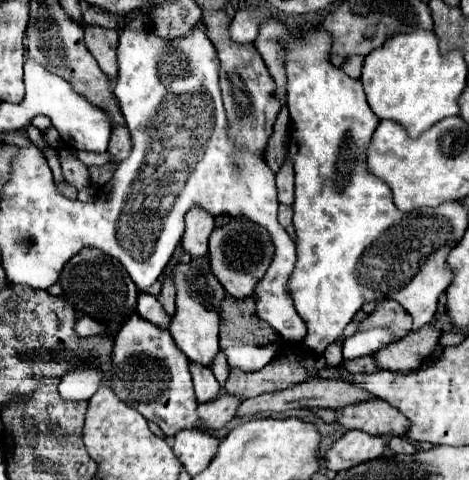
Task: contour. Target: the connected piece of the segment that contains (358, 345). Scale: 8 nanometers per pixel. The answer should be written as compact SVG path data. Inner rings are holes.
M374 327L368 331L358 331L356 335L348 337L342 345L342 353L344 353L344 361L354 361L360 357L371 356L380 351L380 348L396 343L398 337L394 331L390 329L382 329L382 327Z

